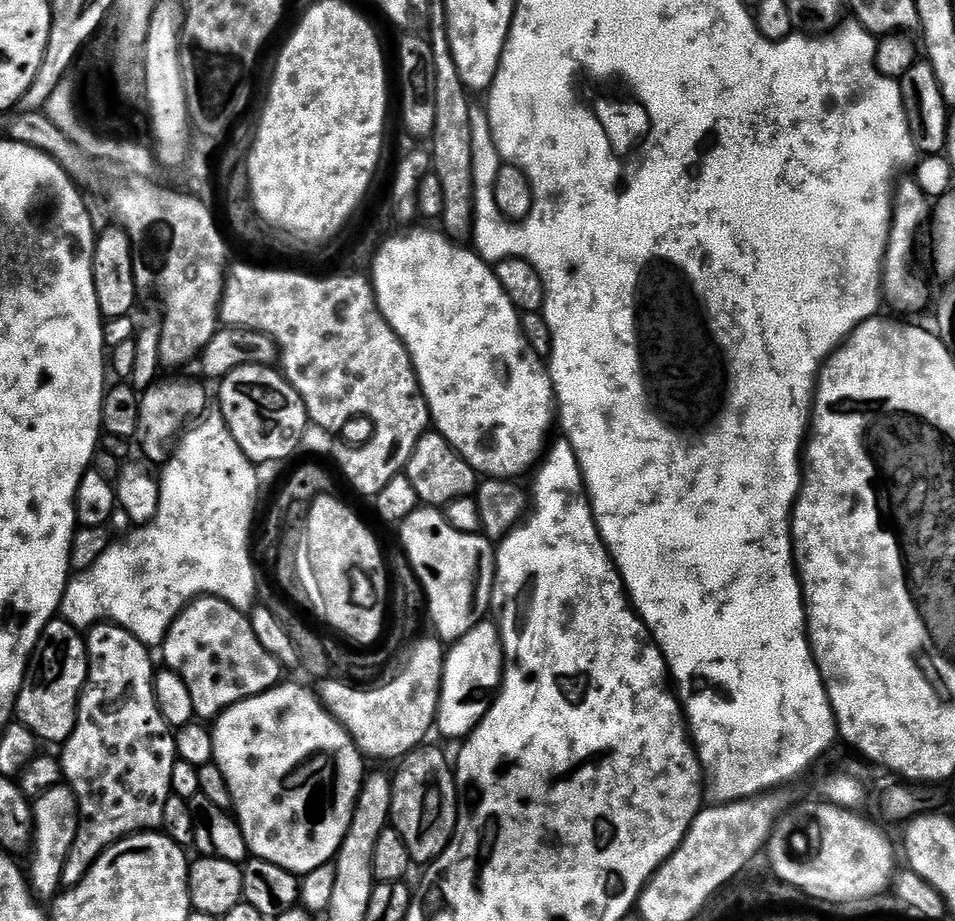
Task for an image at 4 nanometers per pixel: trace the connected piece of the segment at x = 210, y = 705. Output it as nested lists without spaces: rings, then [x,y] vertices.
[[[200,596],[180,611],[179,618],[173,622],[166,634],[162,645],[163,652],[163,667],[178,674],[178,678],[186,682],[186,690],[190,690],[196,716],[204,722],[211,721],[225,709],[246,698],[268,692],[282,680],[282,666],[274,658],[274,654],[269,654],[263,648],[262,642],[258,642],[258,634],[254,634],[249,613],[239,612],[237,608],[230,606],[230,602],[217,596]]]

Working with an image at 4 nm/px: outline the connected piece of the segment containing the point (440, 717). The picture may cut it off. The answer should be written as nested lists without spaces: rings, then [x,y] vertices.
[[[485,618],[476,624],[470,634],[455,641],[447,649],[444,658],[440,704],[437,706],[434,728],[437,733],[440,731],[452,740],[468,737],[480,725],[504,683],[504,647],[500,641],[499,627],[490,621]]]

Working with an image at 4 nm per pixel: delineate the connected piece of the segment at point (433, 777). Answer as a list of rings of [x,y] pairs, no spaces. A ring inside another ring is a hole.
[[[429,746],[416,747],[407,756],[399,761],[396,776],[391,777],[392,782],[392,818],[391,827],[398,834],[402,834],[402,842],[406,842],[406,850],[410,858],[417,865],[427,866],[436,860],[446,850],[446,846],[456,833],[456,818],[460,815],[458,793],[456,790],[456,774],[447,756],[440,748]]]

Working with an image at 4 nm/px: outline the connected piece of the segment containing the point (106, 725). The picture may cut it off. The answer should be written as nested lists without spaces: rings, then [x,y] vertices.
[[[111,622],[94,624],[87,629],[86,643],[88,677],[84,689],[80,691],[76,725],[59,753],[60,764],[64,767],[64,780],[74,790],[80,811],[78,834],[74,838],[74,846],[70,846],[70,854],[62,870],[64,884],[68,886],[78,883],[91,870],[93,862],[125,836],[163,829],[162,813],[166,811],[166,798],[172,795],[170,774],[178,759],[173,729],[168,727],[166,718],[162,718],[158,710],[152,685],[153,653],[148,645],[138,642],[134,634]]]

